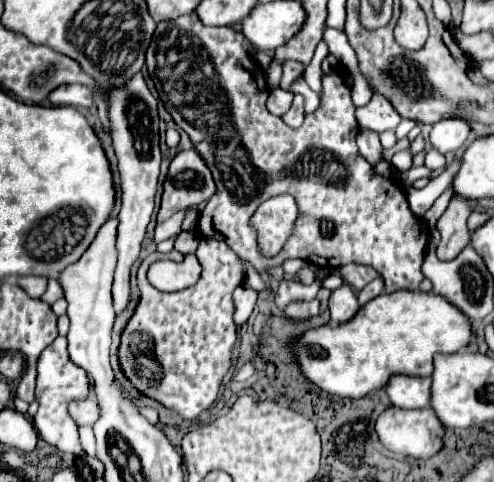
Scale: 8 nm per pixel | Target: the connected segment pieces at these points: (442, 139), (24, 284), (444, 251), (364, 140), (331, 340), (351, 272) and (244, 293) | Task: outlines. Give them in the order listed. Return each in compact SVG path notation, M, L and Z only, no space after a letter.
M448 118L432 126L428 142L434 150L438 150L444 156L448 152L460 150L468 142L468 136L470 136L470 126L466 120Z
M22 276L18 278L18 286L24 288L32 298L40 298L46 292L48 278L44 276Z
M454 196L450 200L450 206L446 208L446 212L440 216L436 228L442 236L438 248L436 248L436 256L440 260L454 260L462 248L470 242L470 232L466 226L466 220L470 216L470 206L462 196Z
M360 130L358 138L356 138L356 144L358 144L358 148L360 148L360 154L362 154L370 164L380 162L382 144L380 144L376 132L372 132L372 130Z
M398 290L392 294L382 292L368 304L360 306L358 314L354 314L350 322L342 322L342 324L328 322L324 326L304 332L290 350L296 358L300 374L316 388L342 398L362 398L372 390L384 388L388 384L388 378L394 374L430 376L434 370L432 368L434 354L460 352L464 346L468 346L470 338L472 338L472 328L468 318L446 298L436 296L432 292Z
M346 264L346 266L340 268L340 276L354 290L362 290L368 282L378 278L378 272L374 268L370 268L370 266L362 266L362 264Z
M246 284L234 288L234 306L236 306L236 314L234 314L234 322L236 324L244 324L248 320L248 316L252 314L254 306L256 306L256 300L258 300L258 292L248 288Z

